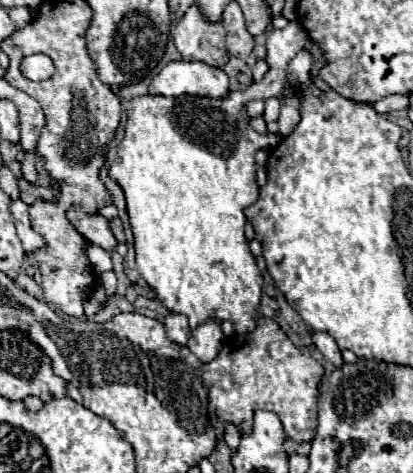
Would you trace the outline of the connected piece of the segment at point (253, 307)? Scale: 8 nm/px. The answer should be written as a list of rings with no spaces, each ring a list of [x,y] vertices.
[[[296,20],[284,30],[272,30],[266,40],[266,62],[270,64],[270,70],[260,82],[254,82],[246,90],[232,92],[224,100],[200,96],[166,98],[146,94],[130,100],[128,104],[126,136],[118,146],[118,158],[110,168],[110,176],[126,194],[138,274],[156,292],[162,306],[188,318],[190,328],[196,328],[210,318],[232,322],[236,334],[248,334],[256,328],[264,278],[244,236],[244,210],[258,200],[254,154],[264,146],[274,146],[278,140],[274,134],[262,136],[252,130],[246,114],[246,102],[280,96],[288,86],[286,64],[304,48],[306,42],[308,34]]]

